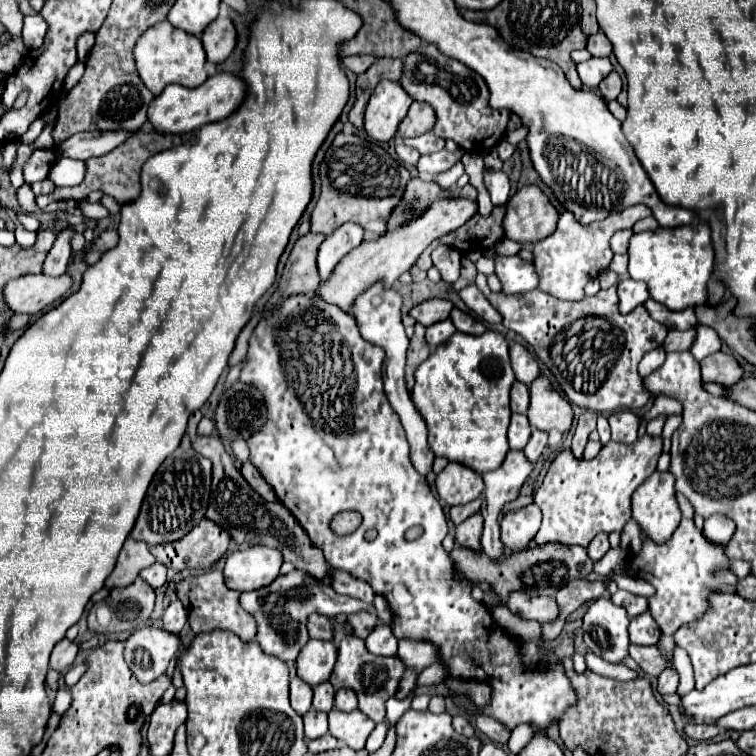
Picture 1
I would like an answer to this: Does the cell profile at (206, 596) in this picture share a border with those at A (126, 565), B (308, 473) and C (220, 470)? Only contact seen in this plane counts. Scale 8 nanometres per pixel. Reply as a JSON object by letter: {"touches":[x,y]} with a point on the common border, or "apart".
{"A":"apart","B":"apart","C":"apart"}

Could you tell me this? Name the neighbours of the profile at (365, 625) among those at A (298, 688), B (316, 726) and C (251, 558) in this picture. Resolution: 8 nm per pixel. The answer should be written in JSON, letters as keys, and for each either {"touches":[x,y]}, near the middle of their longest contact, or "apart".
{"A":"apart","B":"apart","C":"apart"}

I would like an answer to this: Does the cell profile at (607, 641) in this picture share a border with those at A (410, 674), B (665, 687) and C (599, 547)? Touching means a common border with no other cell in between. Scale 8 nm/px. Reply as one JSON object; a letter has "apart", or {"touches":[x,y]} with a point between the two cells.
{"A":"apart","B":"apart","C":"apart"}

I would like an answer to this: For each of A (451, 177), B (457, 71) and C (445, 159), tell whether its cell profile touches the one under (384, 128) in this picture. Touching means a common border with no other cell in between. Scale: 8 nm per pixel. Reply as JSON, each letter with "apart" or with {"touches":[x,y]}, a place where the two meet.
{"A":"apart","B":{"touches":[405,89]},"C":"apart"}

